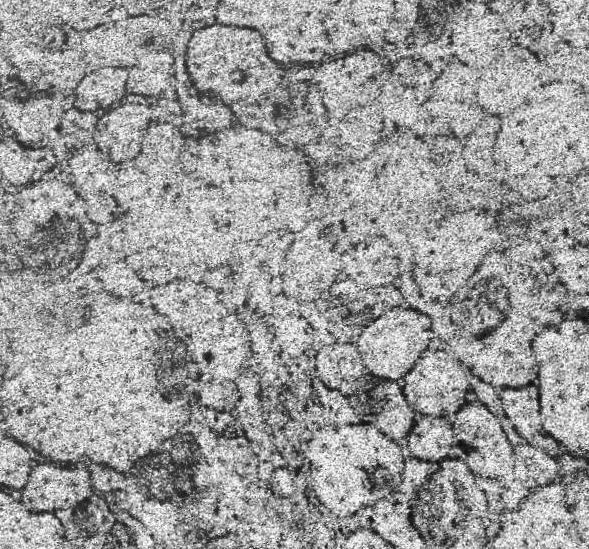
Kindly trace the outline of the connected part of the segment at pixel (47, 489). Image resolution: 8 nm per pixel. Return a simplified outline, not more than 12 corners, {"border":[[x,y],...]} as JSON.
{"border":[[59,463],[33,467],[23,489],[29,513],[87,501],[85,469]]}

